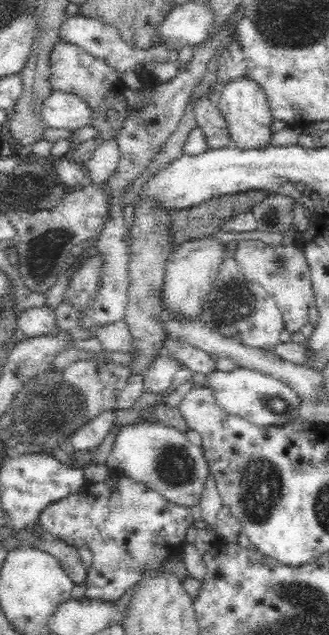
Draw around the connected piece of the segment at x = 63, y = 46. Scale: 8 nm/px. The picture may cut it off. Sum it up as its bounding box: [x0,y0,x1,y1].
[49,37,128,145]

